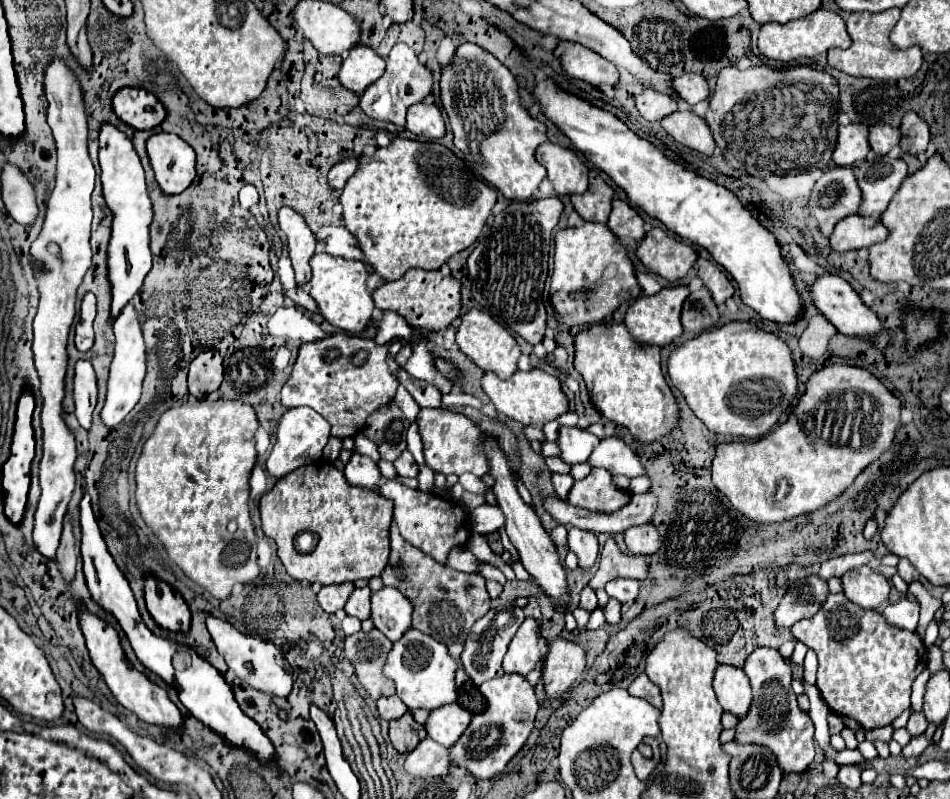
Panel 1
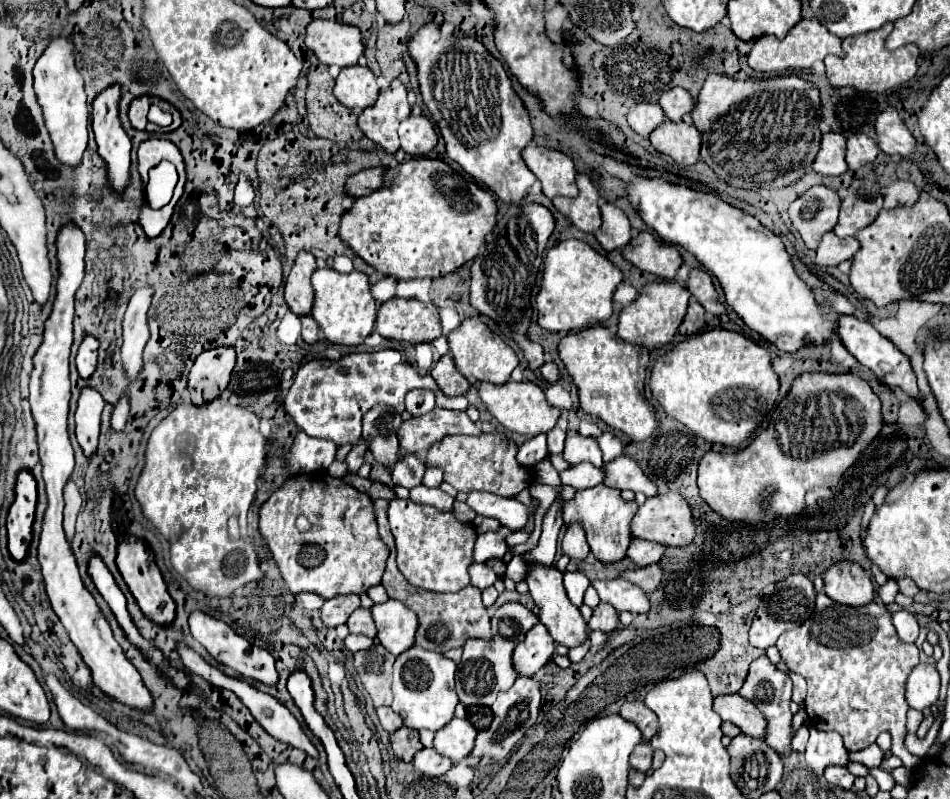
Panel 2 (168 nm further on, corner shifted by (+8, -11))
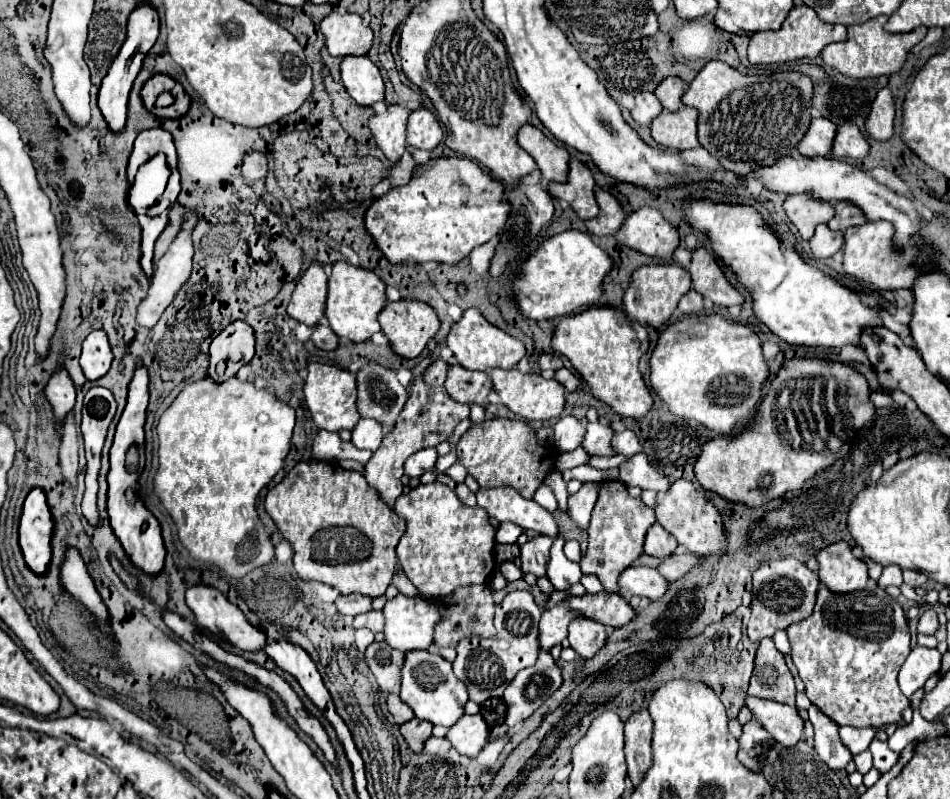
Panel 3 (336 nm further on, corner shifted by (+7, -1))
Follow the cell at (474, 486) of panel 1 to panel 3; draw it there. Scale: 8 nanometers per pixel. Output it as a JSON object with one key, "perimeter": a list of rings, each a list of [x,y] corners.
{"perimeter":[[[509,486],[479,488],[477,506],[485,508],[489,516],[493,516],[499,522],[513,522],[525,530],[535,530],[551,538],[555,538],[555,534],[559,532],[551,512],[535,504],[533,500],[523,498],[515,488]]]}

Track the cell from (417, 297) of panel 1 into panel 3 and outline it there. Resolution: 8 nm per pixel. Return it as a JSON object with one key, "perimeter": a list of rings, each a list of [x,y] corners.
{"perimeter":[[[405,298],[387,302],[381,310],[379,324],[387,334],[393,350],[407,358],[419,356],[441,326],[435,308],[425,302]]]}

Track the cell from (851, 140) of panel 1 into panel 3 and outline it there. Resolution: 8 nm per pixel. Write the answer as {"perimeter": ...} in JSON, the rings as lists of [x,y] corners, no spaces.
{"perimeter":[[[813,118],[809,132],[797,146],[803,156],[831,156],[833,136],[837,136],[837,126],[827,118]]]}

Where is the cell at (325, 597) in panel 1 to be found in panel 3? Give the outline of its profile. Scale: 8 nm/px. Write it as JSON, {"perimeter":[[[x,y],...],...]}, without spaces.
{"perimeter":[[[347,594],[347,596],[339,596],[335,600],[337,612],[345,614],[345,616],[357,616],[361,612],[369,612],[371,610],[371,598],[363,596],[363,594]]]}

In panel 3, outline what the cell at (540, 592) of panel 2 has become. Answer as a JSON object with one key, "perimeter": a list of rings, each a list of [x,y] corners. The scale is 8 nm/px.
{"perimeter":[[[581,614],[575,616],[569,624],[569,644],[571,648],[583,656],[583,658],[591,658],[603,644],[605,644],[605,626],[597,624],[595,620],[583,618]]]}

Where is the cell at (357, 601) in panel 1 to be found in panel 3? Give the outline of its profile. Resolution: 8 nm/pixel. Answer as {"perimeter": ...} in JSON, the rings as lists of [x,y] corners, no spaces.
{"perimeter":[[[369,610],[365,614],[359,614],[355,616],[355,622],[353,622],[355,628],[369,628],[371,632],[383,632],[383,624],[385,624],[385,618],[383,618],[383,612],[379,610]]]}

